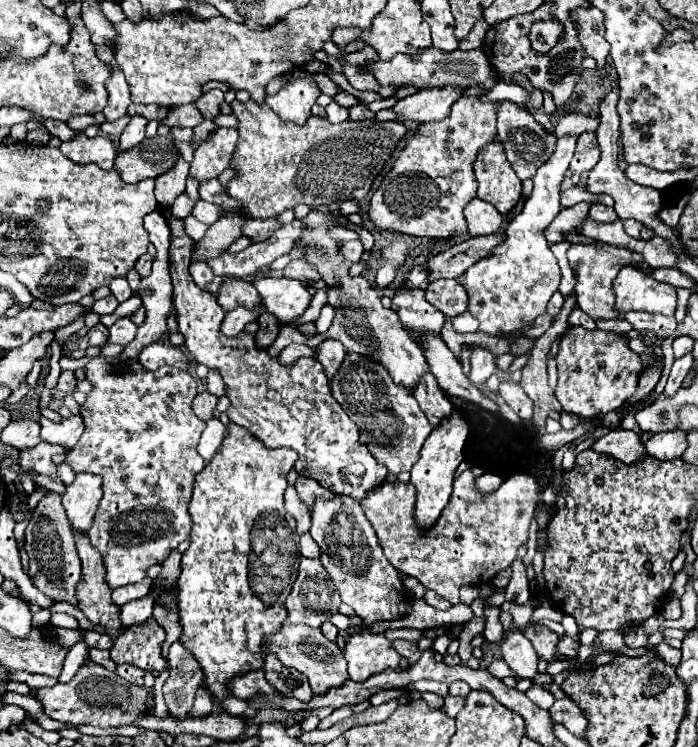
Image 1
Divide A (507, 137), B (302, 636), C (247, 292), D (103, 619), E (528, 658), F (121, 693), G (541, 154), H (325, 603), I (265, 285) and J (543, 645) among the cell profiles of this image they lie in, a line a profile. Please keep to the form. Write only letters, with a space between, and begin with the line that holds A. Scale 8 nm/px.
A G
B
C
D
E
F
H
I
J

